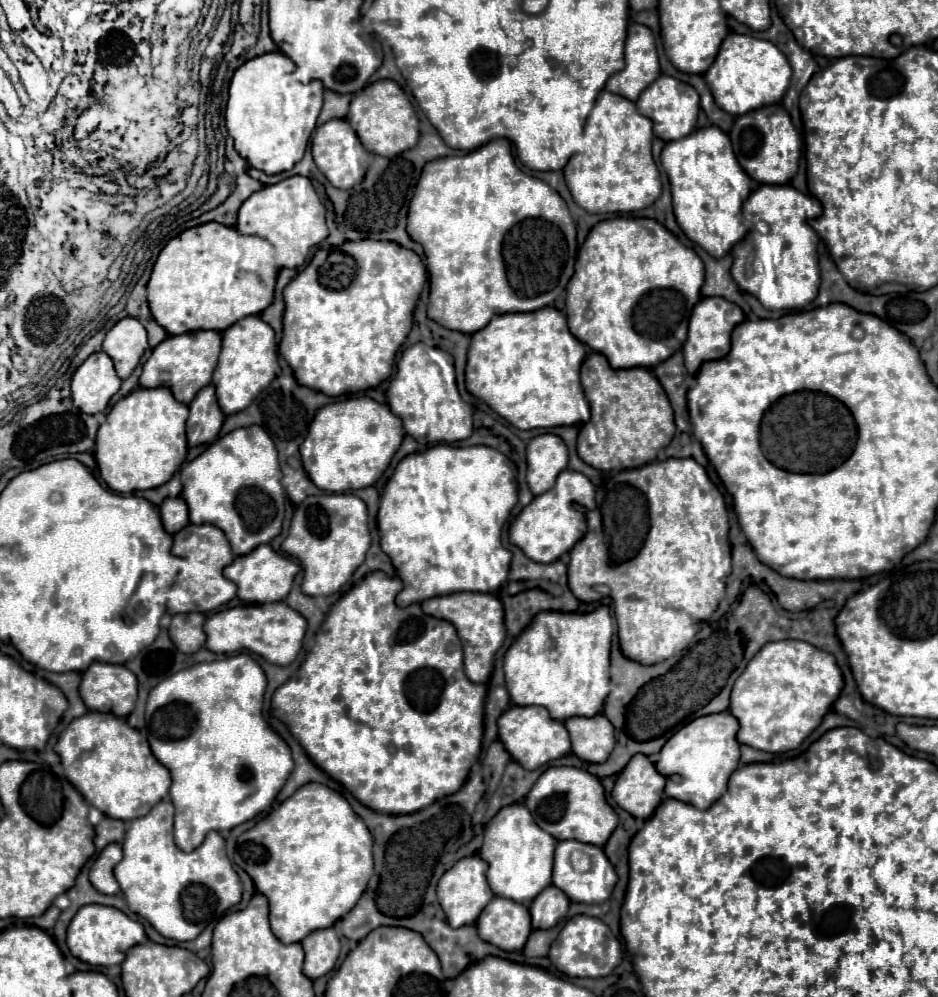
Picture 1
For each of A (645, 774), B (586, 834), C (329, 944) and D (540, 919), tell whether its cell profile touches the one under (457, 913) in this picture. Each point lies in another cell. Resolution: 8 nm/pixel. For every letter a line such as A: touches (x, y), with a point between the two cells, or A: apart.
A: apart
B: apart
C: apart
D: apart

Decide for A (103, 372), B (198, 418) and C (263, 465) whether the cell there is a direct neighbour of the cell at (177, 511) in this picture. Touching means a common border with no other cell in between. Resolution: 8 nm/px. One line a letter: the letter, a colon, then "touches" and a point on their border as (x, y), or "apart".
A: apart
B: apart
C: touches (187, 508)

